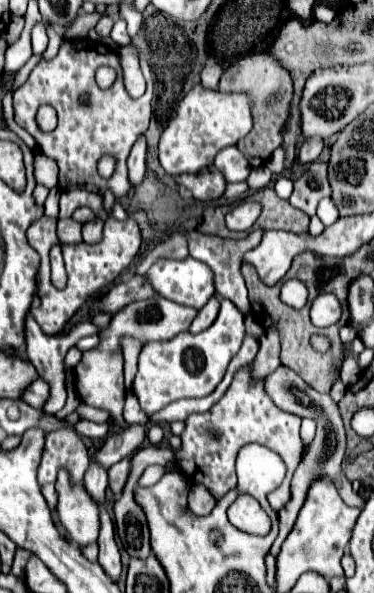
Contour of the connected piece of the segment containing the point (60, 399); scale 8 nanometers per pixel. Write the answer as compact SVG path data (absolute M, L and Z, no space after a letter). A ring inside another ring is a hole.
M32 314L26 316L26 322L24 322L24 336L26 336L26 354L30 358L30 362L34 364L34 368L38 370L40 378L44 378L48 384L50 384L50 390L52 390L52 398L46 402L44 406L44 412L58 412L64 408L66 404L66 388L64 388L64 354L84 336L90 336L90 334L98 334L100 328L94 326L92 322L82 322L78 324L76 328L72 328L70 332L66 334L56 334L56 336L48 336L42 332L42 328L38 326L38 322L32 318Z

